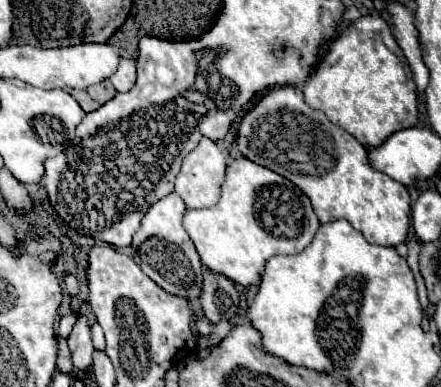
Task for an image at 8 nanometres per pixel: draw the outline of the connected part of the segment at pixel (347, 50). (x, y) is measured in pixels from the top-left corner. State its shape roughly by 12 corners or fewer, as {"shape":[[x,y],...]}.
{"shape":[[359,17],[303,85],[361,145],[417,125],[383,17]]}

